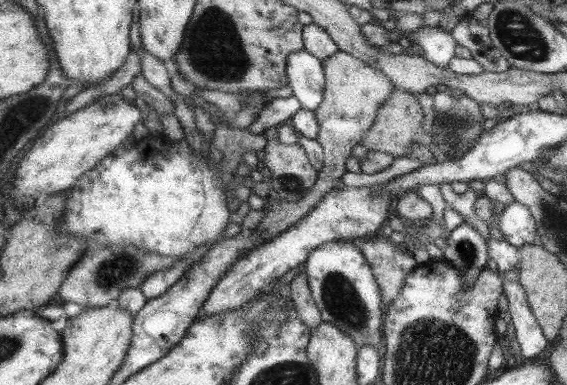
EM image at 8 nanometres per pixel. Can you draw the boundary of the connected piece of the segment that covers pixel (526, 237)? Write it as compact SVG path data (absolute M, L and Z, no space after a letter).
M513 200L505 205L501 214L496 217L497 229L502 238L519 248L523 244L536 243L536 226L526 206Z

